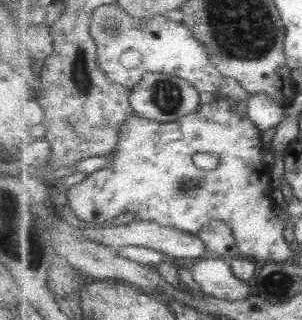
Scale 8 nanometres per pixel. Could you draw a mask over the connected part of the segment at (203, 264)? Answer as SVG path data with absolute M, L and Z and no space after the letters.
M210 256L199 259L191 274L205 294L217 299L239 301L251 296L249 283L235 276L226 258Z

